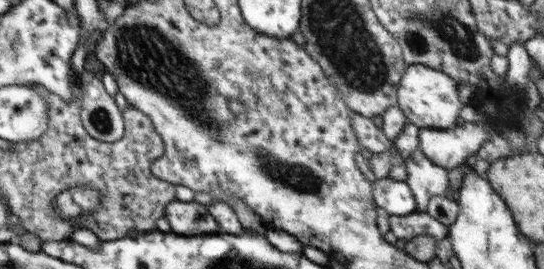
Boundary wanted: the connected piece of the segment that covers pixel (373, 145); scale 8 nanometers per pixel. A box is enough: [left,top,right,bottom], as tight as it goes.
[351,113,393,154]

